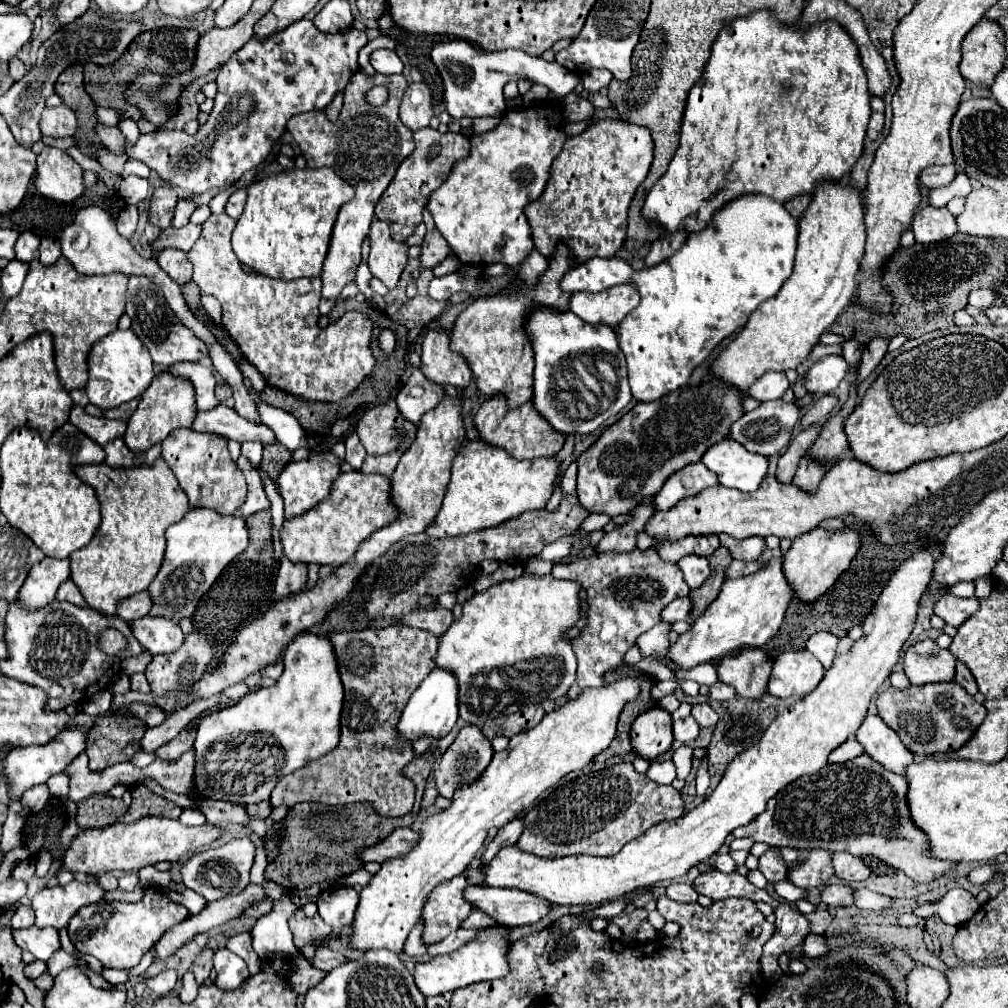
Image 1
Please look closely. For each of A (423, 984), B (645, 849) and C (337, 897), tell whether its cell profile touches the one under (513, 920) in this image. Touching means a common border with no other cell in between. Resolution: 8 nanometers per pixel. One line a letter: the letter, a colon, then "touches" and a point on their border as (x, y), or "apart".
A: touches (503, 926)
B: touches (520, 890)
C: apart

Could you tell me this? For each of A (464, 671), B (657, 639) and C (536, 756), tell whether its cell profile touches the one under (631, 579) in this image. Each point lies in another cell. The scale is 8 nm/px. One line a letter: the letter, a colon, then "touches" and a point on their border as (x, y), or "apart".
A: touches (576, 666)
B: touches (648, 630)
C: touches (584, 688)

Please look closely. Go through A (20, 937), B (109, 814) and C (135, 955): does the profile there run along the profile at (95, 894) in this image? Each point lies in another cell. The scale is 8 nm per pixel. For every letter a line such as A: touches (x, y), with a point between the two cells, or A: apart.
A: touches (46, 926)
B: apart
C: touches (81, 907)

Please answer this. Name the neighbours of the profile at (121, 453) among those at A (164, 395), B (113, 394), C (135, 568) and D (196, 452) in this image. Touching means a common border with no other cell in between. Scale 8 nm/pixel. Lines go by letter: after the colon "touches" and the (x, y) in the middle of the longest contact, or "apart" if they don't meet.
A: touches (127, 446)
B: apart
C: touches (118, 468)
D: apart

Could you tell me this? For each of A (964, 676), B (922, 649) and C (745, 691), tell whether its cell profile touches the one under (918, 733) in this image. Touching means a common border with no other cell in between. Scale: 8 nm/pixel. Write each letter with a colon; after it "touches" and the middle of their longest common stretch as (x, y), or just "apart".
A: touches (963, 688)
B: touches (931, 683)
C: apart

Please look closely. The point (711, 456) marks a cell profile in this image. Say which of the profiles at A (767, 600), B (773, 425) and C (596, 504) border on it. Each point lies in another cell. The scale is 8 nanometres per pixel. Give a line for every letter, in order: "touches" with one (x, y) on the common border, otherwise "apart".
A: apart
B: touches (748, 448)
C: touches (712, 446)

